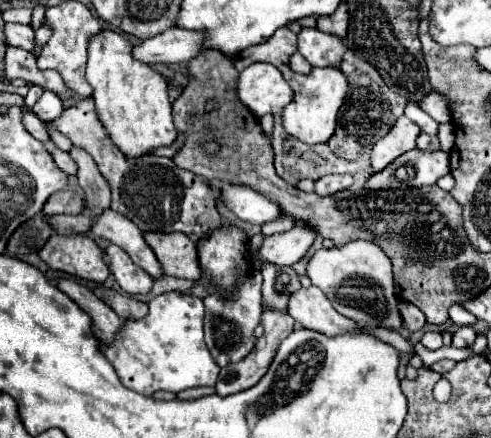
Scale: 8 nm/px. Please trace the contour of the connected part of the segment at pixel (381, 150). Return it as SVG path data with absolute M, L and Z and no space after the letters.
M405 115L399 117L397 123L391 127L391 131L373 145L373 151L371 151L373 173L379 173L399 155L415 149L415 139L419 133L421 131L413 121L409 121Z

